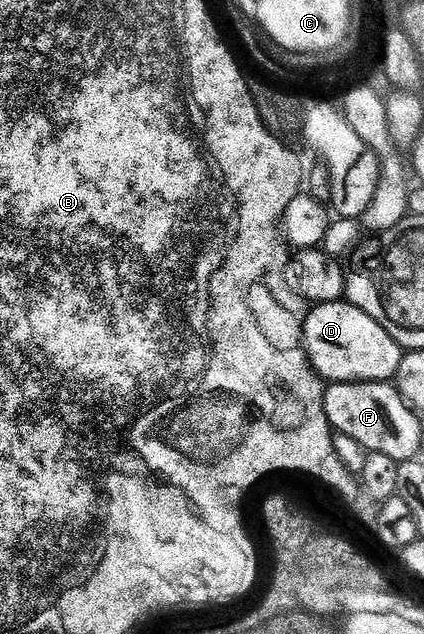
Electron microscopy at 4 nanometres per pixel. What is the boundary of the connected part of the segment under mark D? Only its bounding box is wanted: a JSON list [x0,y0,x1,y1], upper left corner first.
[301,300,404,383]

